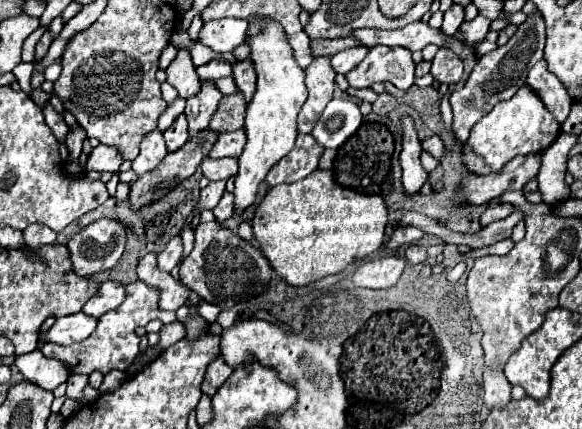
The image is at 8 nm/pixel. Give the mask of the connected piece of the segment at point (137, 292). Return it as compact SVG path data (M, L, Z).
M136 281L136 283L126 285L124 303L120 303L120 307L116 307L114 311L110 311L98 319L98 327L94 329L94 335L90 335L82 343L74 343L70 347L58 347L54 343L46 343L40 347L40 351L44 353L44 357L62 361L72 373L90 375L92 371L100 371L102 375L106 375L112 369L126 371L140 355L140 349L138 349L140 337L136 335L136 327L148 325L155 319L161 320L163 324L170 324L177 320L175 315L158 309L158 291L156 289L150 289L146 283Z

